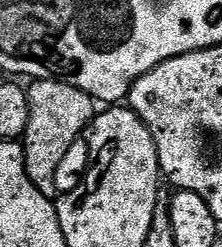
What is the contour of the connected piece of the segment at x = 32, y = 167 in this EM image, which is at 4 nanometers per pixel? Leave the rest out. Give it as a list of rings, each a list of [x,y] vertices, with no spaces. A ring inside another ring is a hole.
[[[58,79],[32,80],[27,89],[27,98],[29,123],[21,138],[27,178],[37,187],[37,191],[41,191],[41,195],[54,198],[60,192],[59,168],[66,163],[71,148],[79,141],[79,136],[82,133],[84,136],[91,122],[95,120],[97,102],[94,97],[78,89],[76,85]]]

